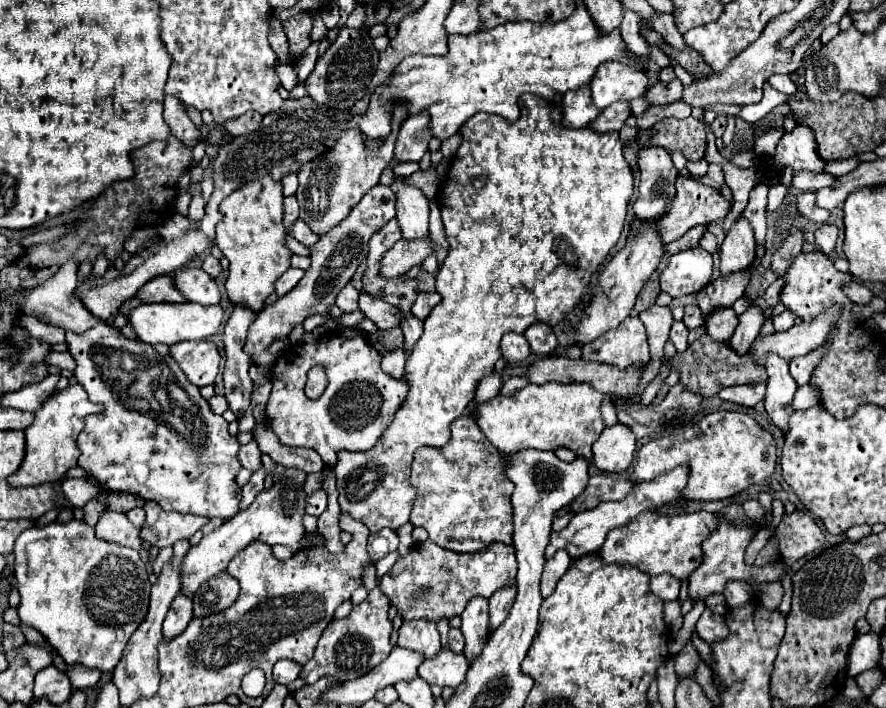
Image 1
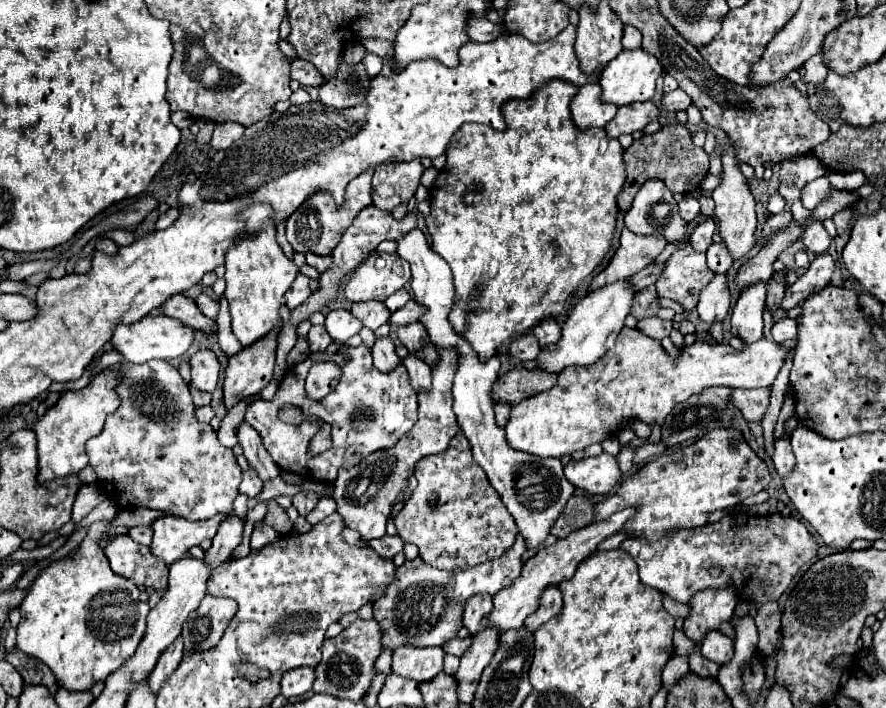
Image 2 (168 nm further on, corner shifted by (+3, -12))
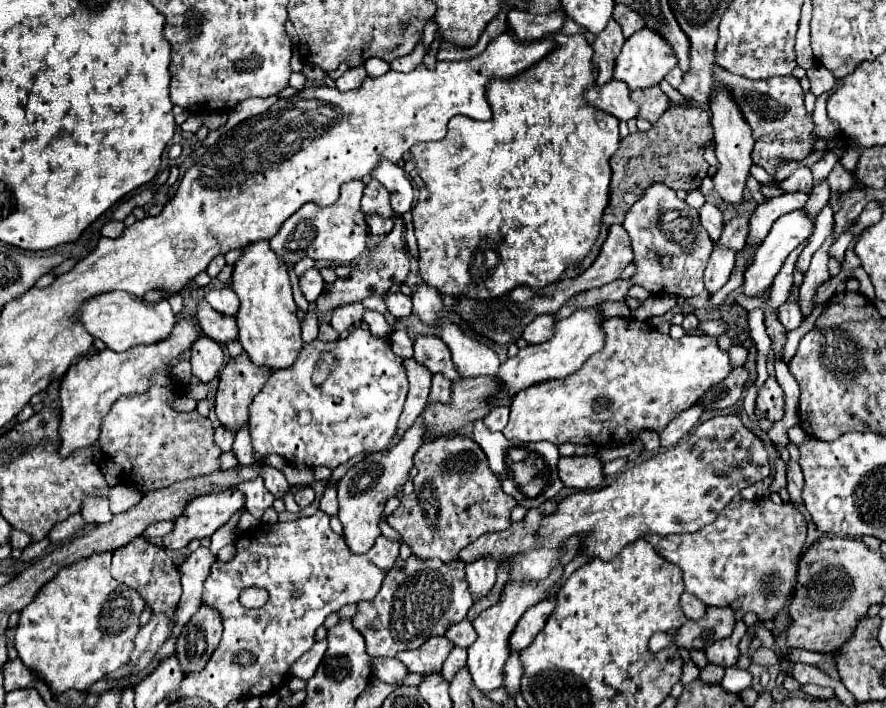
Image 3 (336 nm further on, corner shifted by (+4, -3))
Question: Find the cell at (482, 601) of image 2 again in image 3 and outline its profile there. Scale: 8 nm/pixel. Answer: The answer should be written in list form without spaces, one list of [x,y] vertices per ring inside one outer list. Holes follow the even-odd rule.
[[[480,558],[466,566],[468,590],[474,600],[486,596],[492,590],[496,582],[496,570],[498,570],[498,562],[494,562],[492,558]]]

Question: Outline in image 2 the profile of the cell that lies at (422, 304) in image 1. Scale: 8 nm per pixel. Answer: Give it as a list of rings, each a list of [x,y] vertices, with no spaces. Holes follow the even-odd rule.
[[[411,299],[411,301],[407,301],[401,309],[397,309],[395,313],[391,313],[391,317],[389,317],[389,325],[393,325],[393,327],[399,325],[399,327],[403,327],[403,325],[417,323],[423,311],[425,311],[425,309],[421,309],[421,305],[417,305],[417,303]]]

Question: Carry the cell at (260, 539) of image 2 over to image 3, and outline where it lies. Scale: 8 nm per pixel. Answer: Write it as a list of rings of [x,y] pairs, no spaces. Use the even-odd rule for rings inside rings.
[[[256,476],[254,480],[240,482],[238,490],[246,496],[246,510],[260,522],[264,510],[268,506],[272,506],[272,502],[274,502],[274,496],[266,490],[264,480],[260,476]]]

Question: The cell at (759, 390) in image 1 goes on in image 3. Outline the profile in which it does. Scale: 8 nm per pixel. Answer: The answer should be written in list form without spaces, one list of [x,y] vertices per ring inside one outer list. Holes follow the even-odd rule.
[[[768,376],[768,380],[764,382],[764,386],[758,392],[756,398],[756,408],[770,420],[776,422],[784,416],[784,392],[778,386],[774,376]]]

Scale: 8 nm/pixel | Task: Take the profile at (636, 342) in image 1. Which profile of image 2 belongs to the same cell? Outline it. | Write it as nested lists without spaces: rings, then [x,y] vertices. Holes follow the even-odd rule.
[[[623,327],[615,345],[607,351],[603,359],[589,367],[567,367],[559,377],[557,383],[539,395],[533,395],[517,405],[511,407],[511,417],[507,423],[507,443],[517,451],[525,451],[537,457],[563,457],[573,451],[583,451],[593,443],[601,443],[619,433],[619,425],[625,419],[639,419],[647,425],[663,425],[665,417],[673,411],[673,407],[681,401],[687,401],[691,395],[701,393],[707,387],[725,385],[725,387],[771,387],[775,381],[787,349],[783,349],[775,341],[755,341],[745,345],[741,351],[733,349],[731,345],[719,345],[697,339],[693,345],[685,347],[681,355],[669,355],[661,341],[643,335],[639,329]]]

